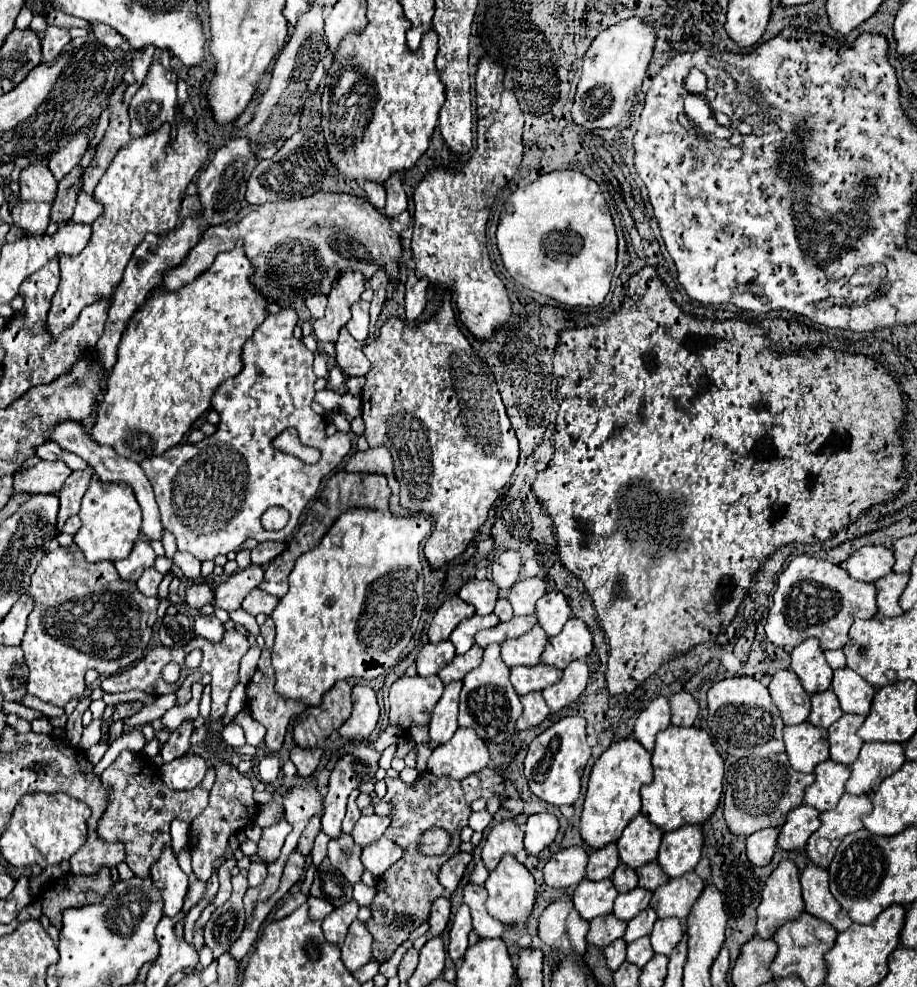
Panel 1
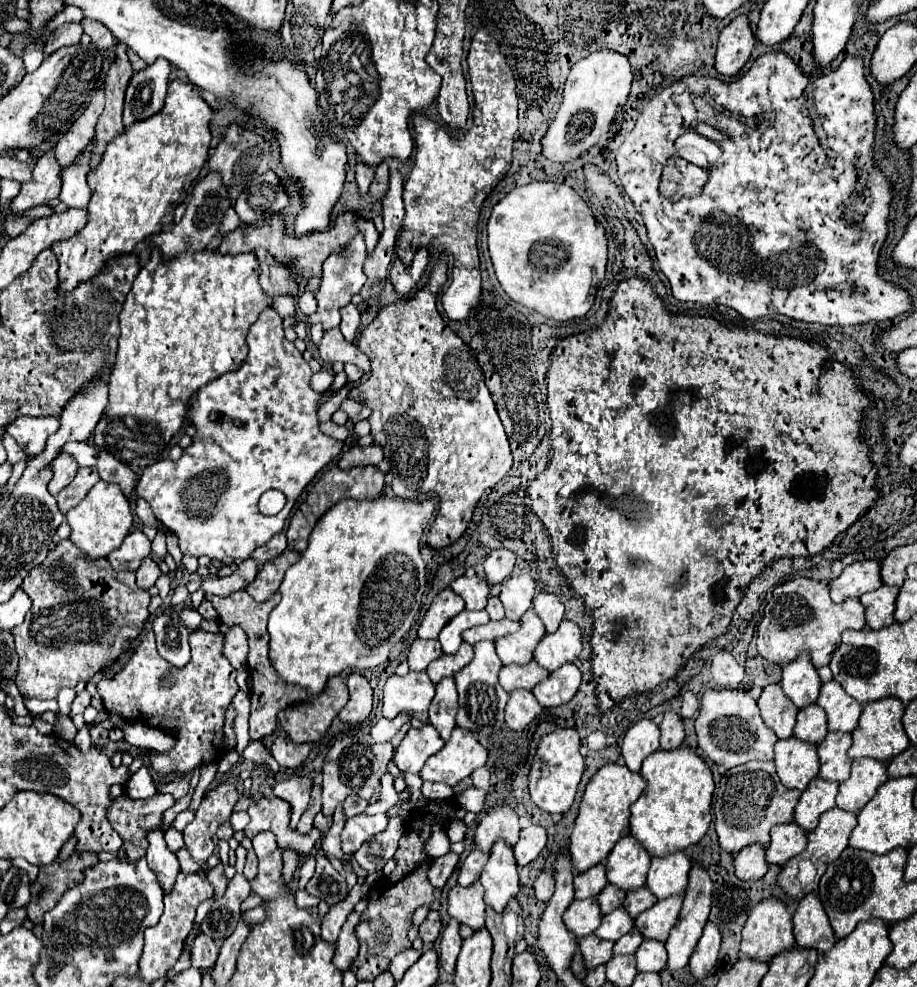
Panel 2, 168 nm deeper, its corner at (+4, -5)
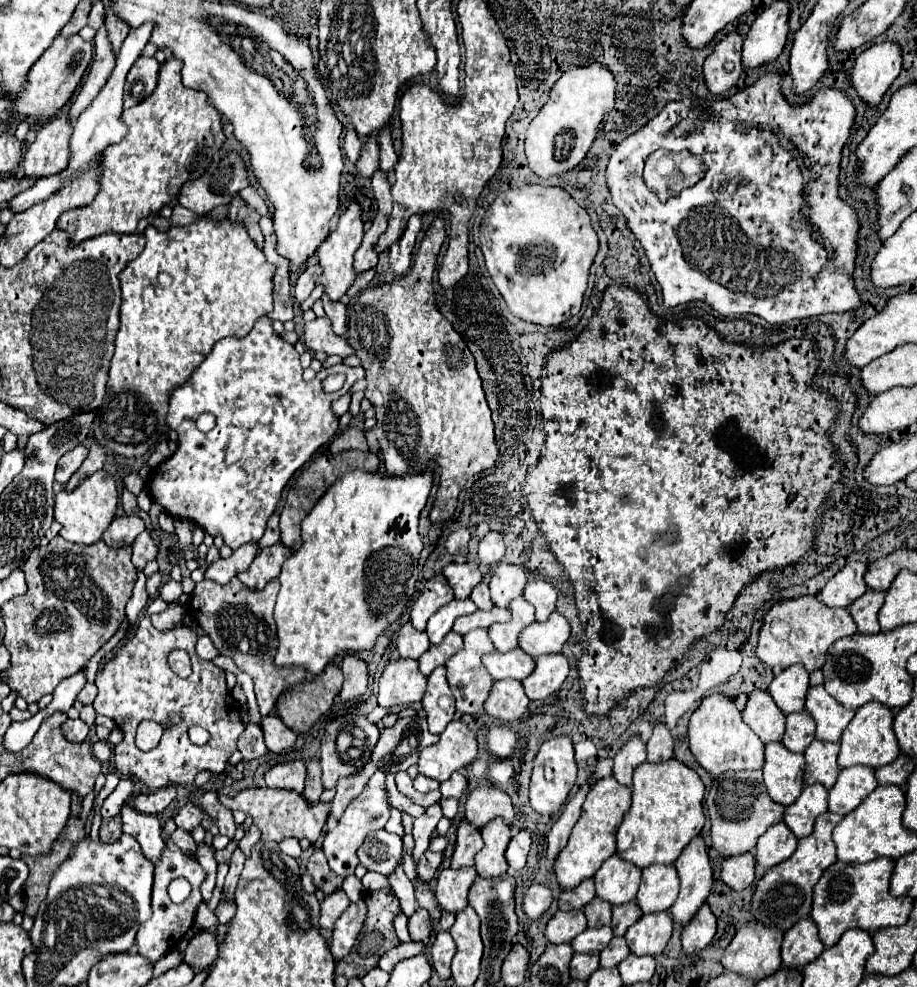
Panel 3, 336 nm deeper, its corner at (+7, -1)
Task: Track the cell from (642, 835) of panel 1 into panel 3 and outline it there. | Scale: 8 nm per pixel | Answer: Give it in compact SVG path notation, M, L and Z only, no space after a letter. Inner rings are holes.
M613 854L597 870L593 880L597 896L601 900L607 900L611 904L625 904L637 896L641 870L637 870L637 866L629 866L629 862L621 862L621 858Z

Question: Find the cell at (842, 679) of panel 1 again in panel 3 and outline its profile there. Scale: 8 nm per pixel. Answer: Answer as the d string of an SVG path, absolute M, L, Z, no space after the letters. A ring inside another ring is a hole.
M811 686L807 692L805 710L811 712L811 716L817 722L817 740L827 742L839 742L843 730L853 720L855 712L841 706L827 690L825 686Z

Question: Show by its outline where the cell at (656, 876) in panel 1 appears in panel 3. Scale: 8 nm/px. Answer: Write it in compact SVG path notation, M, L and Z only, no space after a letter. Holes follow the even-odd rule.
M627 902L625 906L613 906L613 934L623 936L631 924L635 924L641 918L641 910L637 910L637 902Z

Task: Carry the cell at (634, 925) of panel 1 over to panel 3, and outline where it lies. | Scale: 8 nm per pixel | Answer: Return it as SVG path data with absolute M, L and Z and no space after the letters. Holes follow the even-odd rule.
M613 938L609 942L609 946L605 946L605 950L601 952L601 966L617 966L619 962L623 962L629 956L629 944L625 942L625 938Z

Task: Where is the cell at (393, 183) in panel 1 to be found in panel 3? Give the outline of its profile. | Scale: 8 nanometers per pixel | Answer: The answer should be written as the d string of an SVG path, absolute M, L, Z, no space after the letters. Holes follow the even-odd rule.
M375 134L365 138L363 154L361 154L361 158L359 158L359 162L355 166L357 166L357 172L363 178L371 178L379 170L379 142L377 142Z

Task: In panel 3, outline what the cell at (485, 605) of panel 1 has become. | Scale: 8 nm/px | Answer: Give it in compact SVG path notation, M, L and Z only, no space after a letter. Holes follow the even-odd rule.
M475 562L447 564L443 568L443 576L447 578L449 586L453 588L457 600L469 598L469 594L473 592L473 586L477 586L481 582L481 572L479 572L479 566Z

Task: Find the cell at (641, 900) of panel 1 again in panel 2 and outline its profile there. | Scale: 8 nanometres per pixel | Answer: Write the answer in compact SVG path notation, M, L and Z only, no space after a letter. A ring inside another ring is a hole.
M620 908L620 910L614 910L612 914L608 914L608 918L602 918L602 924L596 928L594 936L600 940L616 942L624 934L628 934L628 930L632 930L632 926L634 926L634 920L628 918L628 914L624 914L624 908Z

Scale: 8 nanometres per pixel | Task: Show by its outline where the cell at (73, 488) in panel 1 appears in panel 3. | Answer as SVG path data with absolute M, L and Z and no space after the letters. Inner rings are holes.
M93 444L93 446L89 448L87 460L85 460L85 462L81 464L81 468L71 476L71 480L67 482L65 490L75 490L85 478L89 478L91 474L99 472L99 470L103 468L103 462L105 462L105 452L103 452L103 448L97 446L97 444Z

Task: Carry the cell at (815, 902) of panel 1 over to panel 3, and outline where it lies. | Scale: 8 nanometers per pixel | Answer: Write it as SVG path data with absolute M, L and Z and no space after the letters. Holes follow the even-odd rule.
M811 916L797 922L797 926L789 928L783 938L781 958L787 968L801 968L807 962L813 962L823 952L823 942L817 934L817 926Z

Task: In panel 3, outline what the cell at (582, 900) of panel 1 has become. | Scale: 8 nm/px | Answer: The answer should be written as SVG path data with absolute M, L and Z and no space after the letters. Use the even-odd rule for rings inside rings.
M559 910L547 924L545 928L545 938L553 944L561 944L561 942L571 942L577 934L581 934L587 928L585 922L585 914L583 910L571 910L571 912L563 912Z

